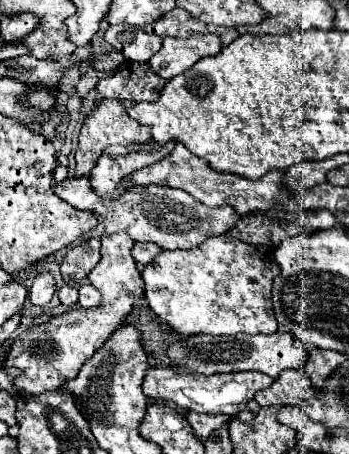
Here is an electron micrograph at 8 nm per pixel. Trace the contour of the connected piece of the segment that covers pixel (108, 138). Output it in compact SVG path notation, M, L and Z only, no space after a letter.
M108 99L106 103L102 103L100 107L96 107L90 117L84 121L82 129L80 129L80 137L78 137L78 149L76 149L76 179L80 177L88 177L90 171L96 165L98 159L98 149L104 149L106 145L114 145L114 143L124 143L124 133L130 133L130 145L132 143L146 143L152 139L150 129L142 127L138 121L134 121L126 109L130 107L130 103L126 101L116 101L116 99Z

